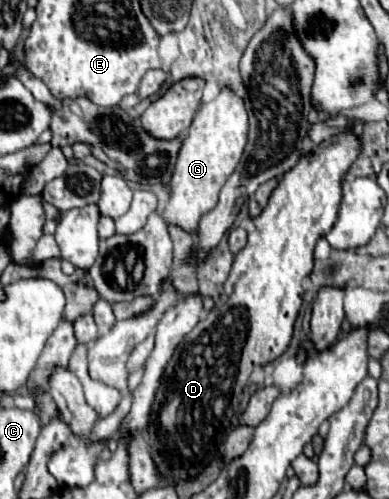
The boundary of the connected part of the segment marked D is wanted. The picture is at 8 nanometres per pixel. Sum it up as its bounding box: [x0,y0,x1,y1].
[147,130,361,478]

